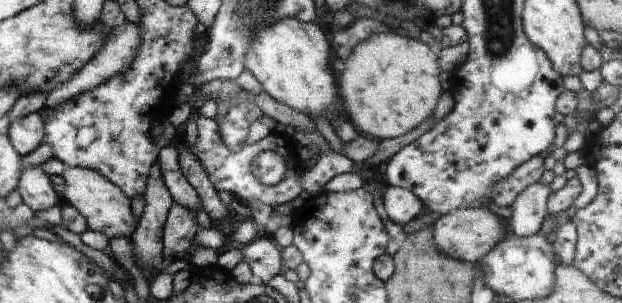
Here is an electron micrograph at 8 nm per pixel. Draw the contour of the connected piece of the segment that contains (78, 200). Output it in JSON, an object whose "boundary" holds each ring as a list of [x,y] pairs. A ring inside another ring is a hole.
{"boundary":[[[67,167],[62,177],[66,184],[63,198],[85,218],[89,231],[103,233],[107,239],[132,237],[138,218],[133,217],[132,200],[127,198],[115,184],[99,172],[82,167]]]}

